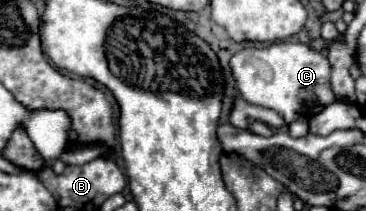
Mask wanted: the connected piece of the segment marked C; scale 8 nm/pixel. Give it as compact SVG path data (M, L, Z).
M274 43L264 49L242 49L232 57L230 65L242 99L278 111L286 123L306 119L304 109L314 103L328 105L334 101L328 59L304 43Z

